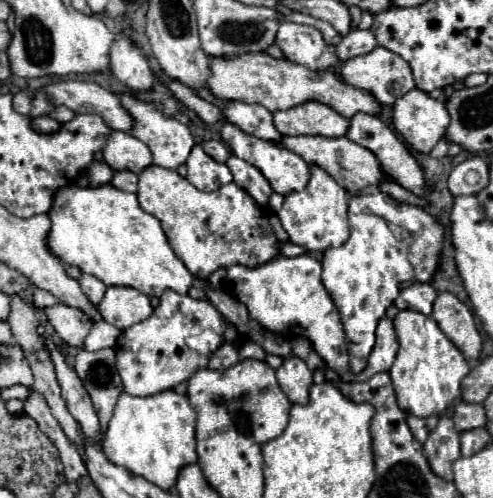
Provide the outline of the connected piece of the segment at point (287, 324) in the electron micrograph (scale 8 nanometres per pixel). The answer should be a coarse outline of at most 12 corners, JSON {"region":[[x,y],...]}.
{"region":[[308,253],[226,279],[272,333],[306,337],[342,381],[368,381],[394,363],[392,319],[352,375],[338,311]]}

